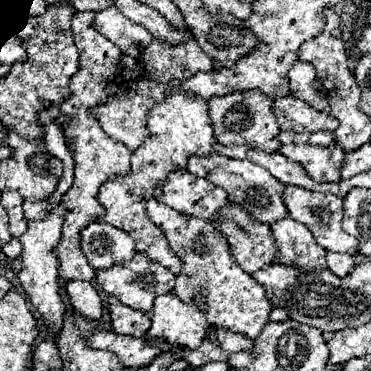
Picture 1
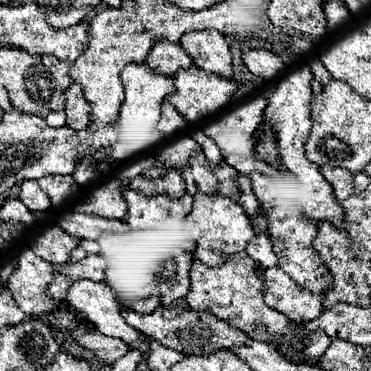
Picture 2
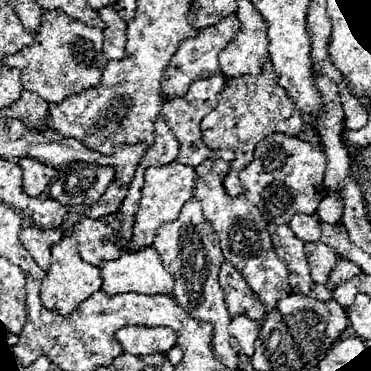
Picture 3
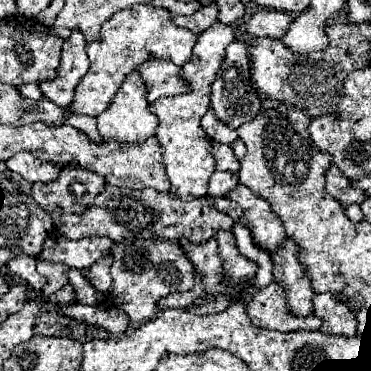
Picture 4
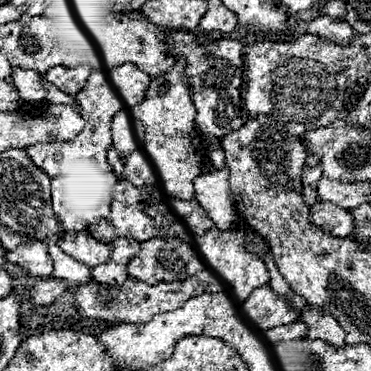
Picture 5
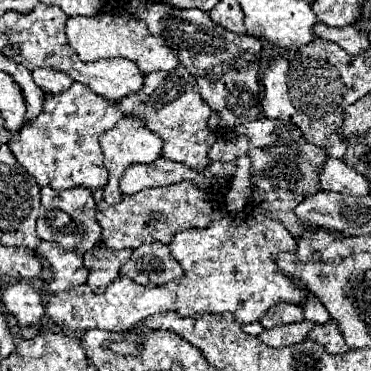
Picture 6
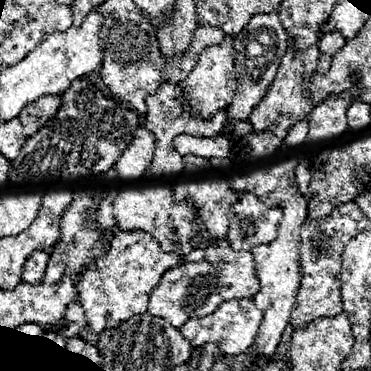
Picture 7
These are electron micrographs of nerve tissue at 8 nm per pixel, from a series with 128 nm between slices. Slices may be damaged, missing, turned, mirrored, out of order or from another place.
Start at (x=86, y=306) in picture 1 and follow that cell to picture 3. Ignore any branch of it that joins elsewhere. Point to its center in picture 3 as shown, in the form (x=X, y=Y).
(x=36, y=176)

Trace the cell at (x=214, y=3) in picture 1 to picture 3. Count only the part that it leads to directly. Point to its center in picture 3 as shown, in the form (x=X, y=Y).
(x=349, y=50)

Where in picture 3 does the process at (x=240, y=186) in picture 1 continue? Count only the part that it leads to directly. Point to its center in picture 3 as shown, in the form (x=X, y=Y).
(x=251, y=106)

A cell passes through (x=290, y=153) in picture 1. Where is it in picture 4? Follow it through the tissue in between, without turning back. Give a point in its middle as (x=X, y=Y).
(x=57, y=275)

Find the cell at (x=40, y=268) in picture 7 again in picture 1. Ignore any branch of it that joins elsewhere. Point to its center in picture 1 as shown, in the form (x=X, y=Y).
(x=233, y=301)

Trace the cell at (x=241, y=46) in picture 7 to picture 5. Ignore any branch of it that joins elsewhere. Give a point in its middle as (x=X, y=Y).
(x=335, y=221)

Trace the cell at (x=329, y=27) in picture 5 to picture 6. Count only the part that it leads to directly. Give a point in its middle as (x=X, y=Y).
(x=355, y=42)

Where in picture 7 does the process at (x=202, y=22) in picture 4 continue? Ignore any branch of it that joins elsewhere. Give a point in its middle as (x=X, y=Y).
(x=9, y=138)

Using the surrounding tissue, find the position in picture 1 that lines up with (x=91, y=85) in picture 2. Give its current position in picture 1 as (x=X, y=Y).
(x=239, y=332)

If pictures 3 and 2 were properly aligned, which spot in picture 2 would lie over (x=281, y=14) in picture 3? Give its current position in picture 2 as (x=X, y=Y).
(x=290, y=341)

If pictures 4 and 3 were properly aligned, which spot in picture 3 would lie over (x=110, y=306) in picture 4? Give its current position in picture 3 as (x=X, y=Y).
(x=327, y=198)

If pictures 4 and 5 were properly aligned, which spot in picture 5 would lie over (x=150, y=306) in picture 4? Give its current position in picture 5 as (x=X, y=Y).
(x=165, y=299)

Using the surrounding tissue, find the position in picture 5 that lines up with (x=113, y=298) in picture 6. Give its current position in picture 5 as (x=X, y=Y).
(x=126, y=292)

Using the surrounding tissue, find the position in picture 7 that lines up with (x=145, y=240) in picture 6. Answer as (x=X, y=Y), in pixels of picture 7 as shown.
(x=223, y=223)

